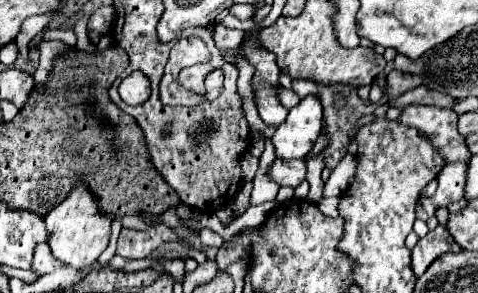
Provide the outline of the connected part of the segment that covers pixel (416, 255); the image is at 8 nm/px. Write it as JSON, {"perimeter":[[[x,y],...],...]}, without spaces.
{"perimeter":[[[439,225],[435,231],[429,231],[423,239],[417,241],[417,245],[411,251],[411,269],[417,277],[421,277],[427,267],[443,253],[447,251],[461,251],[461,247],[449,237],[447,229],[443,225]]]}

